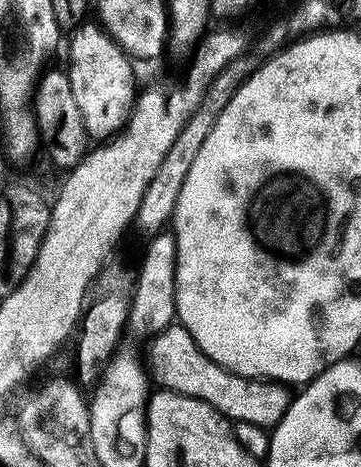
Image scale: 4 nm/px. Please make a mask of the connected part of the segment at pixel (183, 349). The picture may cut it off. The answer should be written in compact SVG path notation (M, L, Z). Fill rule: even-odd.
M173 324L166 327L149 342L152 343L148 346L147 369L150 371L151 381L160 382L156 384L163 389L202 400L233 423L245 422L272 428L288 411L290 394L287 394L289 393L287 389L266 380L231 374L226 368L206 357L198 348L194 336L190 336L190 332L186 332L186 328L182 325Z

